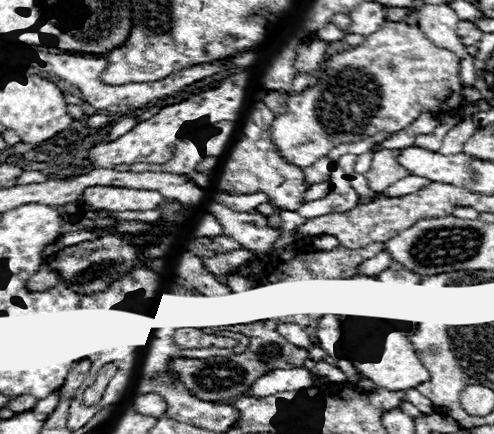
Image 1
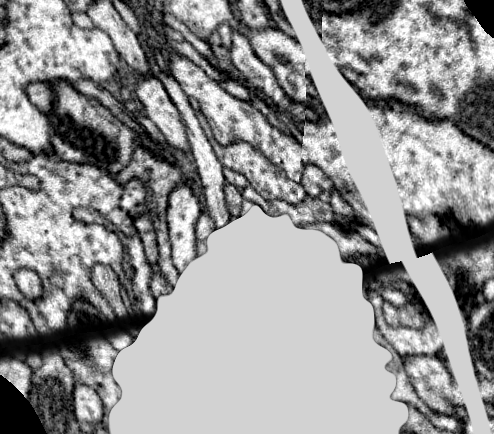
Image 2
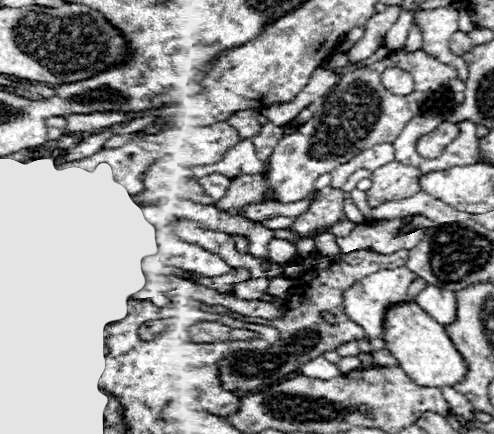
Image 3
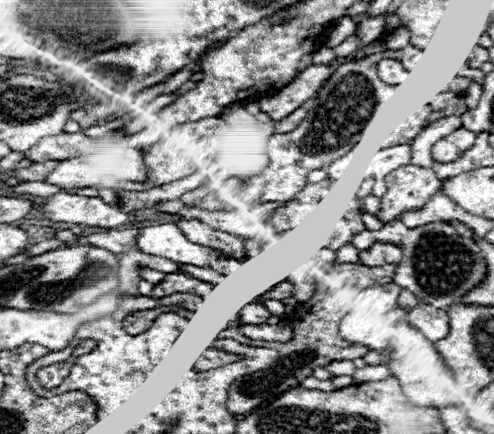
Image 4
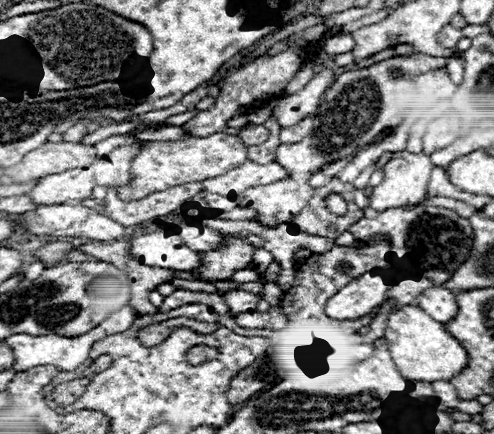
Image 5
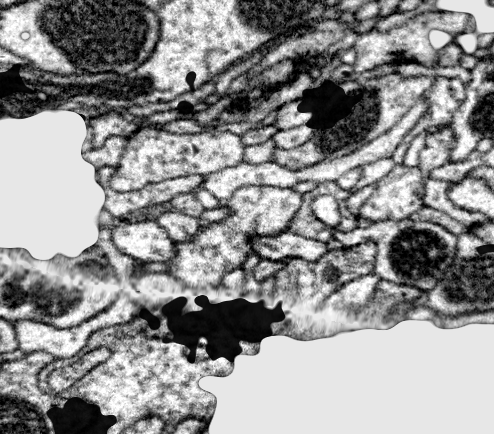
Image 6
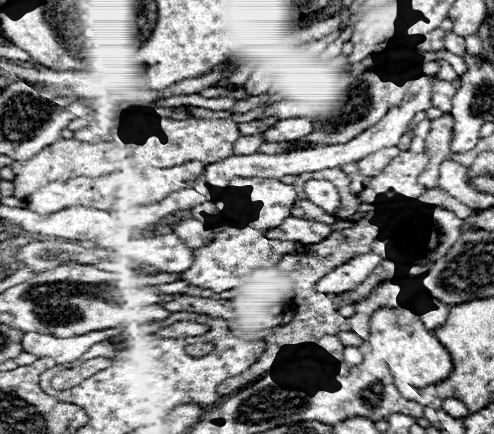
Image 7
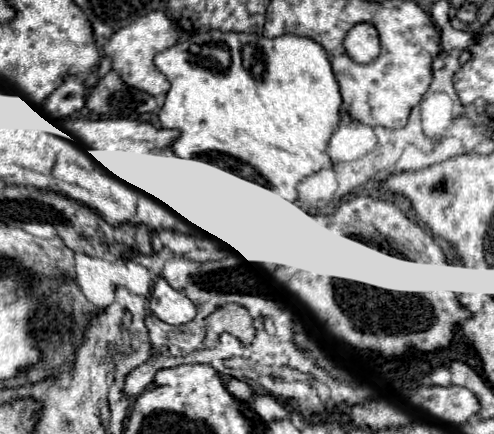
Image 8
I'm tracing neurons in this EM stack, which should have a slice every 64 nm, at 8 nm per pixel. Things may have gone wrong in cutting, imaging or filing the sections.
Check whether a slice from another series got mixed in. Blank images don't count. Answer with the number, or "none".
8

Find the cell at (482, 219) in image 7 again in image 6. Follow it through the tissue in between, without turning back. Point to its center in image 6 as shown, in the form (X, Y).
(492, 234)

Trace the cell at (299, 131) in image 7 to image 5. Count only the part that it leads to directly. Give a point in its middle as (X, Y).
(294, 135)

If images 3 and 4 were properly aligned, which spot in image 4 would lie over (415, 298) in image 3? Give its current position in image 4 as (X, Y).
(401, 314)

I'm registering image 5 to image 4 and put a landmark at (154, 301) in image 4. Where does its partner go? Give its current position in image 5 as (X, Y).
(166, 311)

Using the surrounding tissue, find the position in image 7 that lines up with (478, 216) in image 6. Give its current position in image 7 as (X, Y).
(488, 200)

